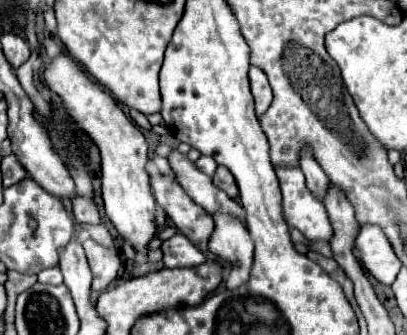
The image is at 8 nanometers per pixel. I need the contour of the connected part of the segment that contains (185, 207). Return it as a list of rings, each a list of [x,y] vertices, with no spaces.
[[[153,177],[153,195],[165,213],[173,219],[175,227],[201,251],[207,251],[209,235],[215,231],[213,217],[199,207],[173,177]]]

